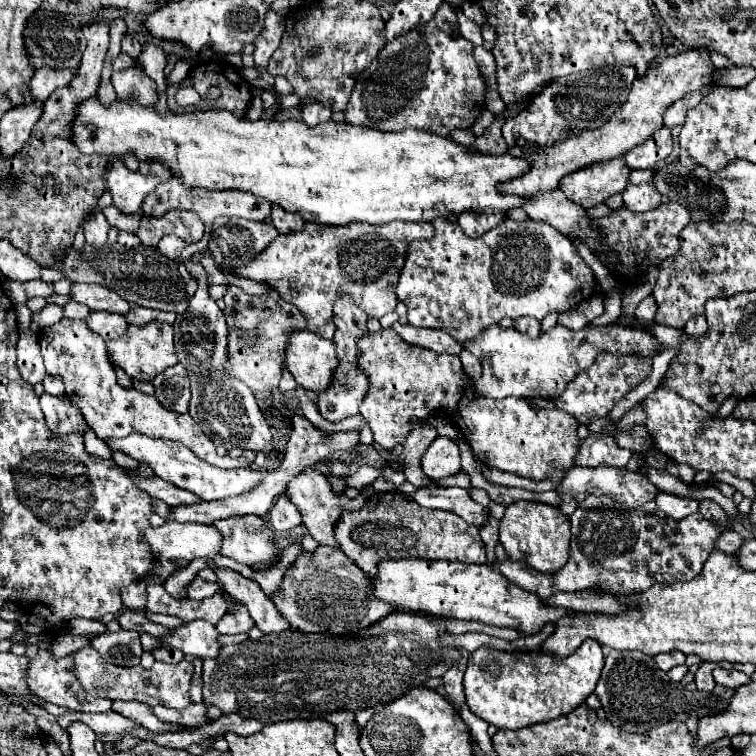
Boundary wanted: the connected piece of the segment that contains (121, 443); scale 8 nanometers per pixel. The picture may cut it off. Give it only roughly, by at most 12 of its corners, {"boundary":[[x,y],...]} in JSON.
{"boundary":[[107,438],[155,476],[207,502],[249,492],[253,468],[215,468],[179,442]]}

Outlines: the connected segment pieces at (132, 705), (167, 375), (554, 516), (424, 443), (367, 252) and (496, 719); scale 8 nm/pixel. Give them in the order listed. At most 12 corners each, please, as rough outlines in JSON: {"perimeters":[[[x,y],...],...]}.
{"perimeters":[[[113,702],[113,710],[149,732],[179,732],[161,722],[147,704]],[[181,364],[153,380],[157,400],[175,412],[187,412],[189,376]],[[517,500],[499,524],[515,562],[557,572],[569,558],[569,518]],[[429,426],[411,430],[399,456],[376,442],[387,462],[401,462],[405,478],[419,488],[431,480],[419,466],[421,454],[437,436]],[[359,222],[279,234],[225,274],[267,284],[331,340],[349,294],[395,310],[407,248],[429,222]],[[599,642],[567,658],[481,646],[465,698],[519,730],[569,714],[595,690]]]}

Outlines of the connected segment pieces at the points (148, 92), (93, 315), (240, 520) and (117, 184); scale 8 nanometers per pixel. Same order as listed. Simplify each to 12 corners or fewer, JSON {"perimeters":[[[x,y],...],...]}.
{"perimeters":[[[139,68],[113,72],[119,98],[159,100],[157,84]],[[89,312],[87,326],[103,340],[123,336],[127,320],[121,314]],[[263,516],[215,522],[223,556],[249,568],[279,560]],[[119,160],[107,174],[113,206],[137,212],[157,176],[131,172]]]}

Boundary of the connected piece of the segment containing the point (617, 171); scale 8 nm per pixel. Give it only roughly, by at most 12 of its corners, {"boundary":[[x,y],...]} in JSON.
{"boundary":[[623,158],[567,174],[559,190],[593,208],[621,194],[629,172]]}

